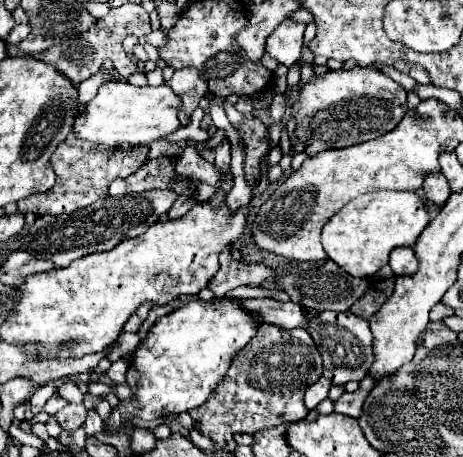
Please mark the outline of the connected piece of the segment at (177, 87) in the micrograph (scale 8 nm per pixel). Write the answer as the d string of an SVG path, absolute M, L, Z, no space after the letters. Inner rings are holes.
M182 68L176 70L174 76L168 80L168 86L182 98L180 108L180 120L186 126L190 122L192 112L198 108L198 102L208 92L208 86L204 84L202 76L196 72L196 68Z

